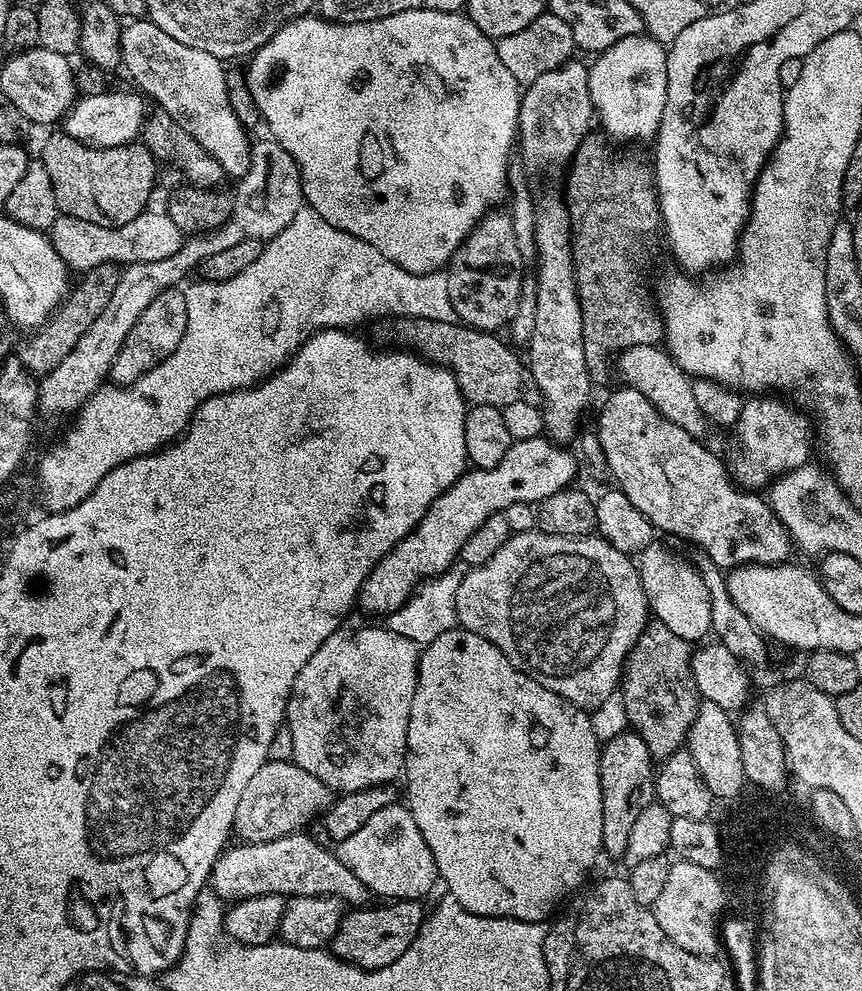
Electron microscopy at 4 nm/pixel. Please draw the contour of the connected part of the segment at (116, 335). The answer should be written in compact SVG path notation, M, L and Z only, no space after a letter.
M258 139L251 145L252 162L246 174L235 185L236 197L231 197L232 210L222 225L207 234L192 234L183 241L176 253L156 262L138 262L127 265L120 273L118 287L106 305L106 310L94 318L90 330L78 338L78 346L66 354L66 359L55 370L43 373L38 384L38 408L48 416L60 416L63 412L79 413L85 402L109 379L112 363L116 361L118 350L122 350L124 340L134 330L138 318L162 294L173 286L187 272L203 265L214 254L227 250L244 239L267 242L291 222L294 214L305 203L304 191L300 185L300 165L277 140Z

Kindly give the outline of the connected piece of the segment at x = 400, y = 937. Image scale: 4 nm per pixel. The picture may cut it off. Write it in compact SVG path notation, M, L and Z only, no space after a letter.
M394 900L381 905L381 908L360 906L344 916L330 941L332 955L347 964L353 964L355 968L371 970L390 966L390 962L398 962L398 958L410 950L414 938L420 933L420 927L424 925L425 905L418 900Z

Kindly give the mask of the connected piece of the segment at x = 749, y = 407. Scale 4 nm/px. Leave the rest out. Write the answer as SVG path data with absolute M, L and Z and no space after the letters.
M760 394L755 398L744 400L744 409L740 412L740 417L736 419L734 433L740 445L736 448L736 453L730 460L730 475L737 485L744 490L764 490L771 485L772 481L783 476L785 472L792 472L795 468L809 463L808 456L808 420L804 416L799 416L792 408L787 408L780 400L775 400L775 395Z

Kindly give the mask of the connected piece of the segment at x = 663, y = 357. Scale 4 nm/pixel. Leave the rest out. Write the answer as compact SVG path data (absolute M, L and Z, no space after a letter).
M635 344L625 348L614 360L614 368L620 371L620 376L627 387L638 390L663 416L674 426L682 426L686 434L697 438L703 437L706 429L706 419L702 410L698 408L698 401L694 398L692 389L693 377L686 375L663 347L654 344Z

